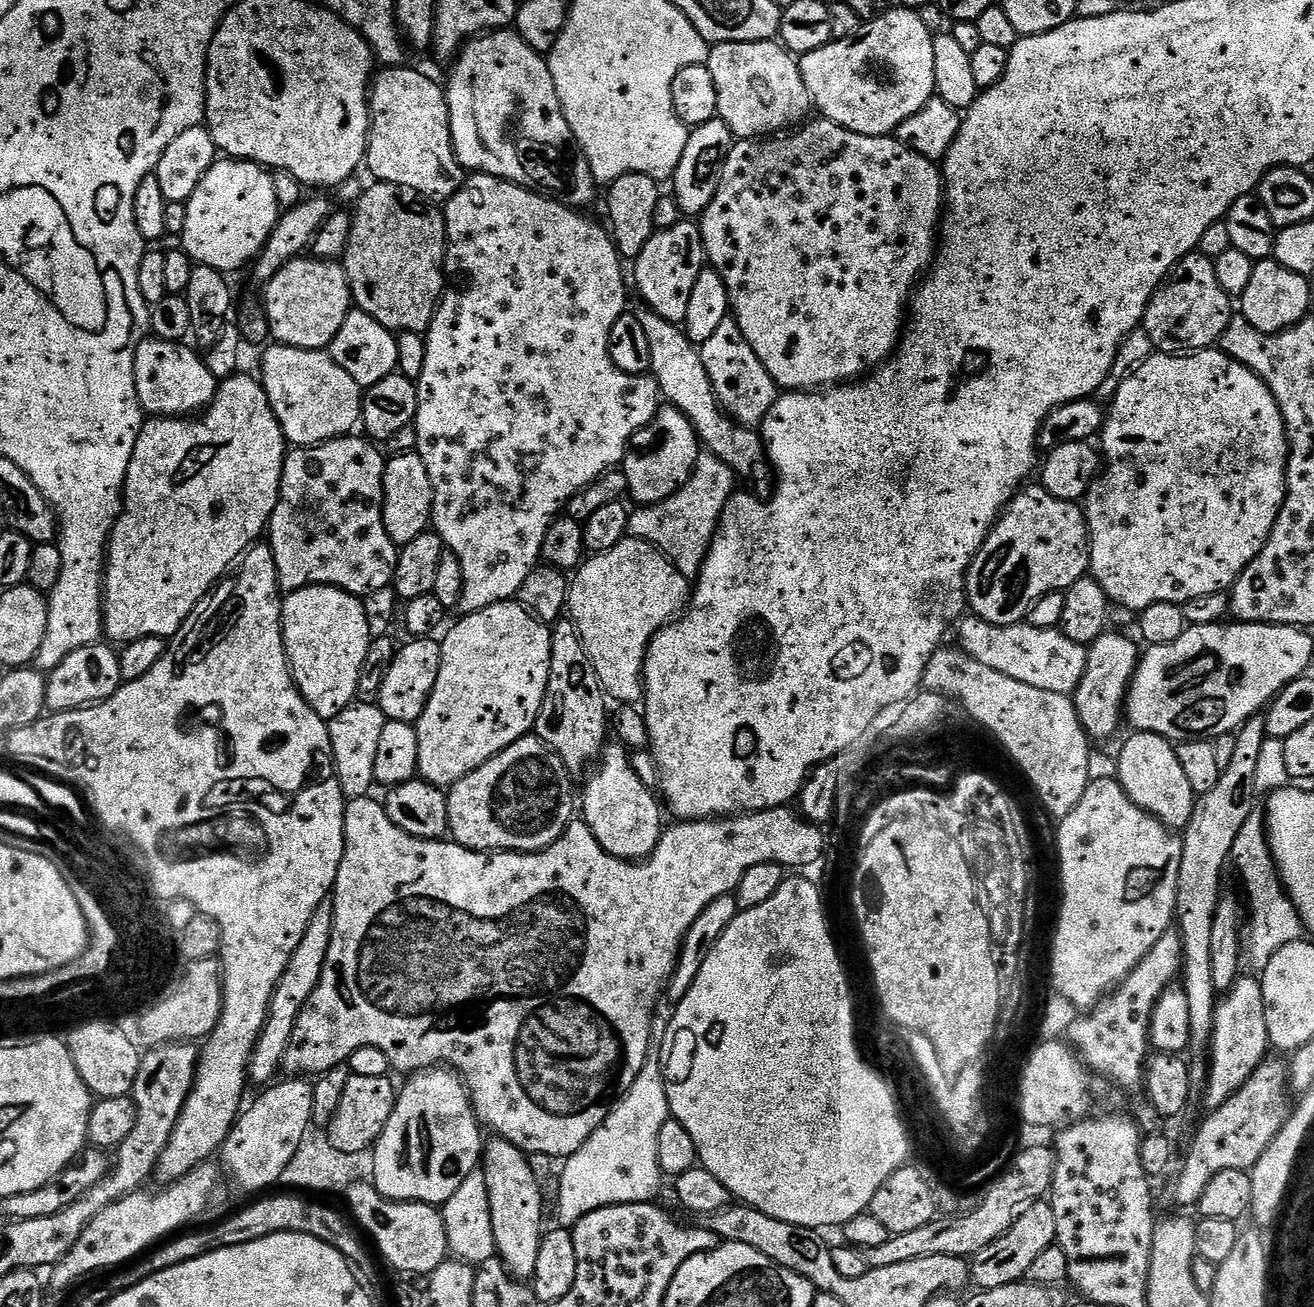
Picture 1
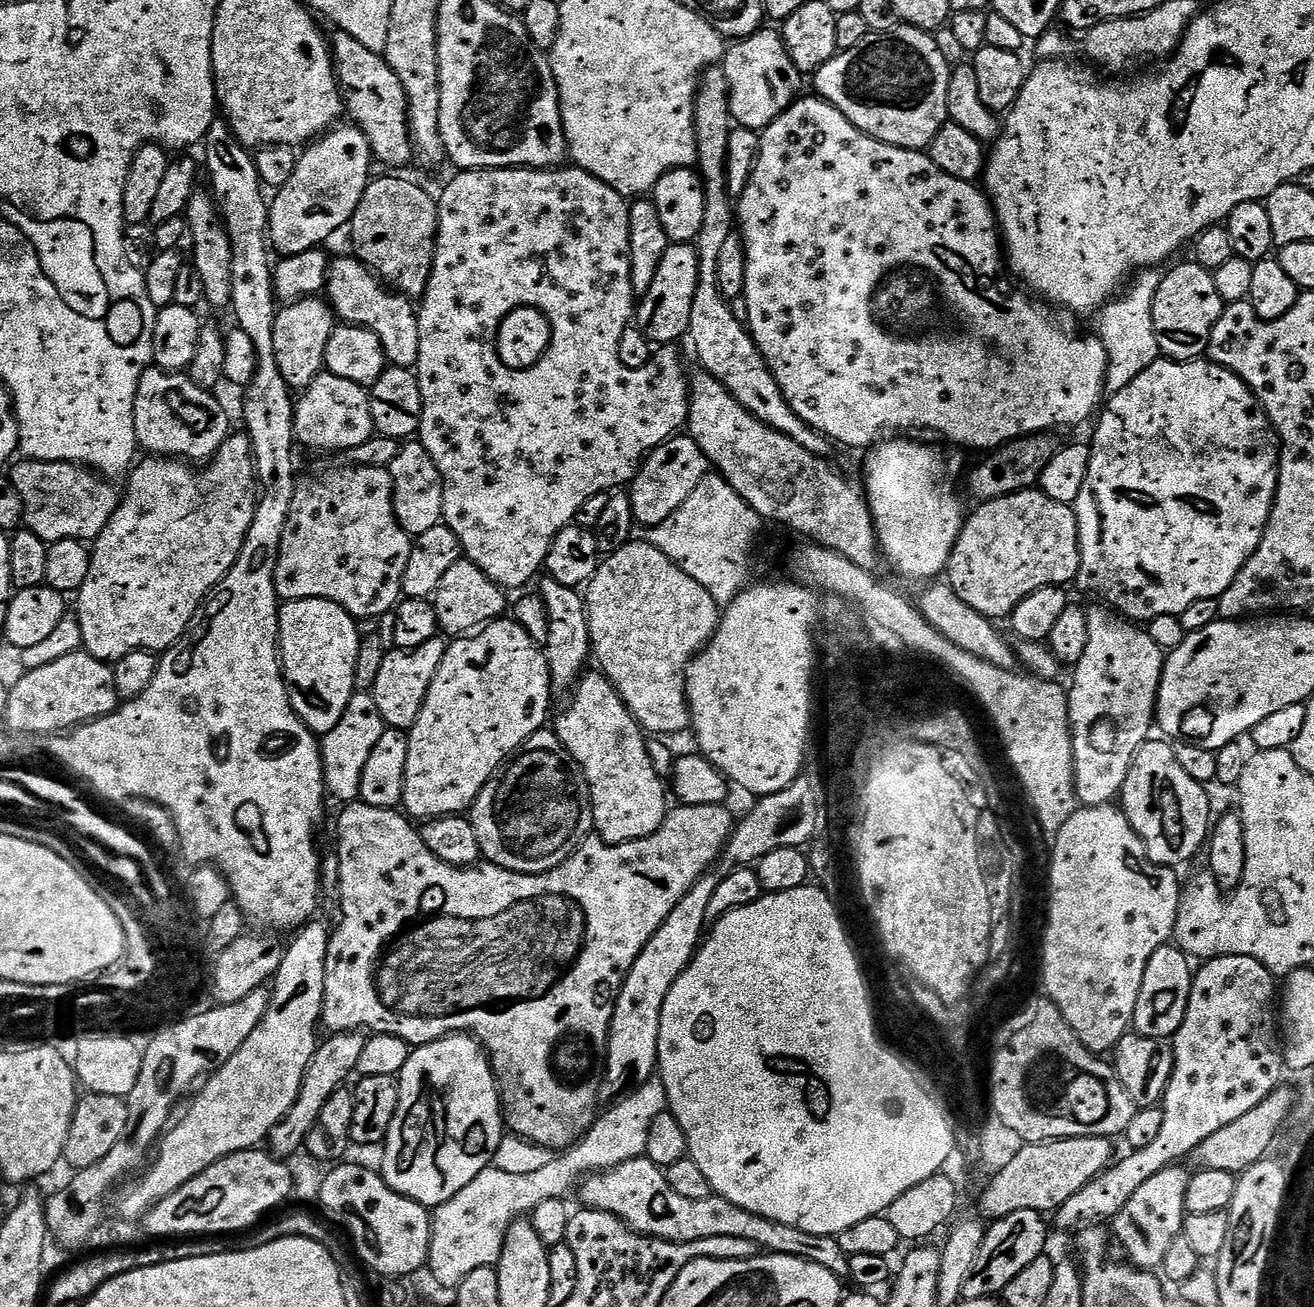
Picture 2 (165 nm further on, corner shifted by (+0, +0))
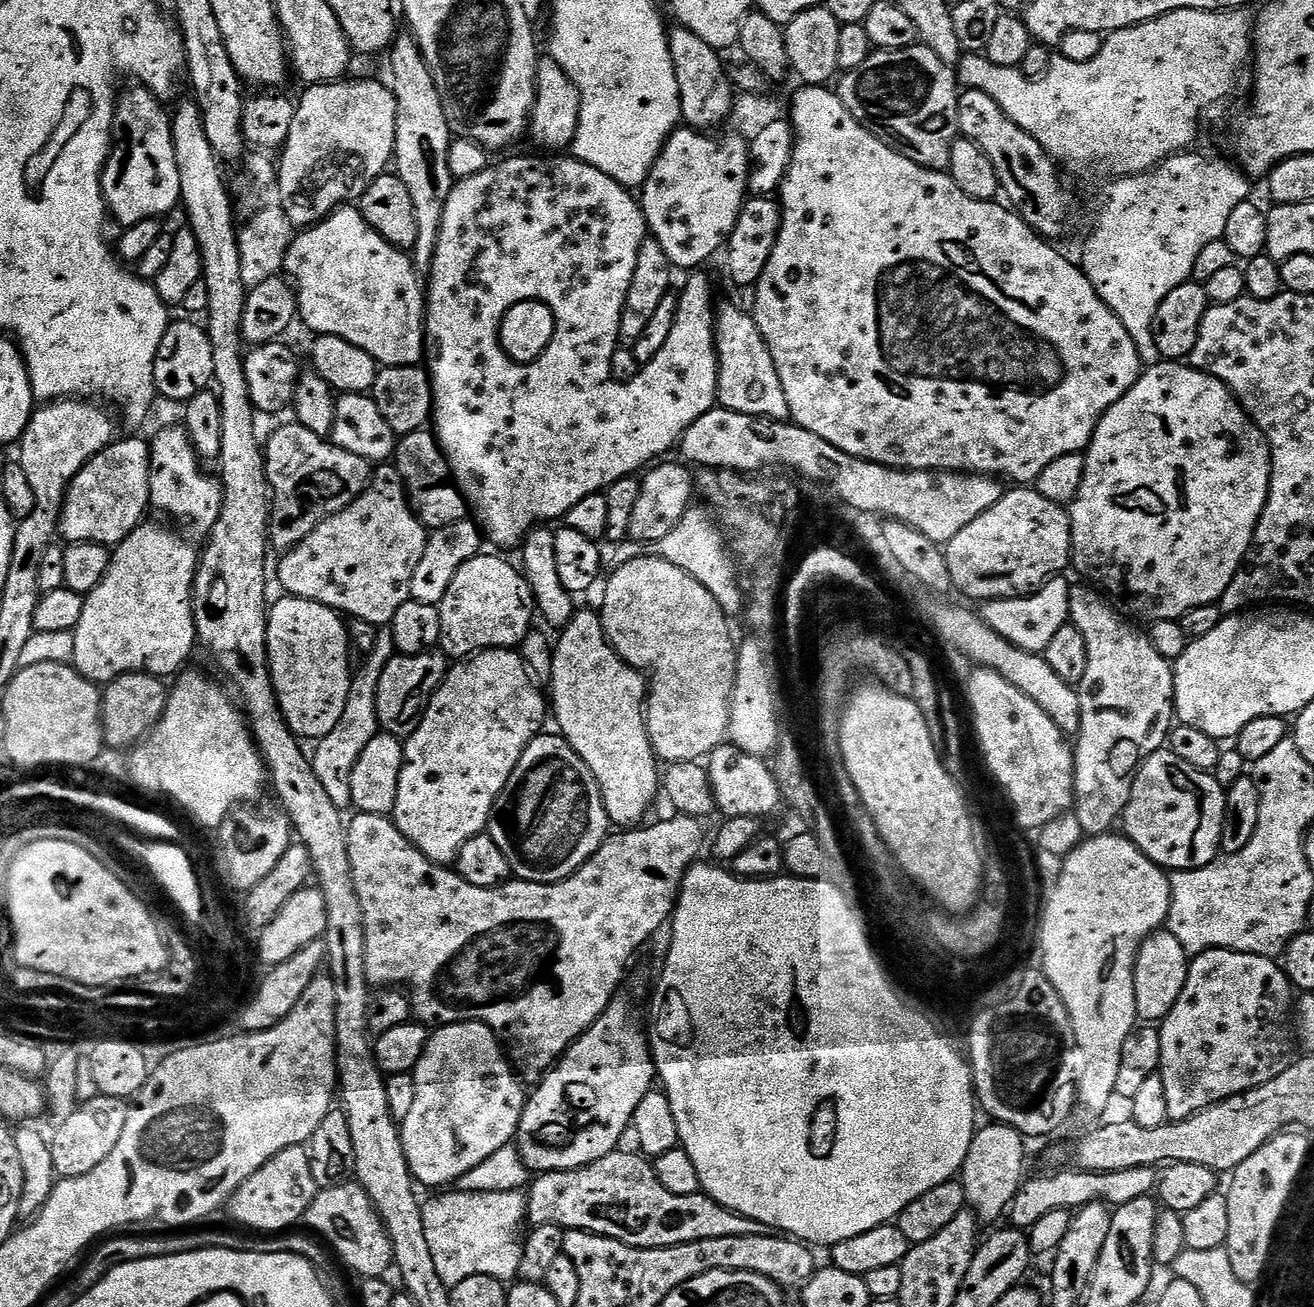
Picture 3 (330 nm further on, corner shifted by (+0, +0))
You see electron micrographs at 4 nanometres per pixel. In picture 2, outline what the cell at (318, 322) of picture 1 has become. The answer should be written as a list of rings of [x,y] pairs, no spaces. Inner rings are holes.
[[[324,298],[295,300],[293,304],[281,307],[274,322],[274,350],[278,358],[278,370],[286,378],[288,387],[305,390],[320,373],[325,371],[324,355],[330,342],[330,334],[338,326],[331,304]]]

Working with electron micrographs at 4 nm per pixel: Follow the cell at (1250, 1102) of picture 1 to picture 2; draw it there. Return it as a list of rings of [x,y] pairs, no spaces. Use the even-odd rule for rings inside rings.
[[[1173,1166],[1158,1170],[1158,1174],[1149,1178],[1111,1221],[1110,1232],[1115,1243],[1116,1240],[1120,1243],[1121,1250],[1125,1252],[1123,1255],[1138,1268],[1159,1269],[1166,1258],[1166,1250],[1170,1250],[1174,1238],[1183,1233],[1184,1217],[1188,1215],[1186,1188],[1190,1186],[1190,1172],[1185,1168]]]

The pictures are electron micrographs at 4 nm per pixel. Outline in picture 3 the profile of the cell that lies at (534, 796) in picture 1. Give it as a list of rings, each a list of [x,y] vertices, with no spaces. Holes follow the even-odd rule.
[[[541,734],[518,758],[514,774],[492,807],[487,831],[506,854],[515,879],[553,884],[573,876],[604,845],[610,821],[590,766],[578,758],[563,736]]]

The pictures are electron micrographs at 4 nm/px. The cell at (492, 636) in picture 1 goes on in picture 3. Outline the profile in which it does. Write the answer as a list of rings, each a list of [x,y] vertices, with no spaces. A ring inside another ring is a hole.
[[[488,648],[485,652],[478,652],[474,656],[461,659],[449,667],[447,676],[440,684],[440,689],[432,695],[432,701],[424,711],[424,720],[418,726],[418,730],[414,730],[414,734],[403,741],[404,765],[402,774],[398,778],[398,798],[394,802],[394,810],[390,817],[396,829],[428,860],[445,866],[451,865],[462,850],[462,846],[466,846],[470,838],[481,835],[487,829],[488,821],[492,819],[492,807],[496,805],[496,799],[502,794],[510,774],[514,774],[514,766],[518,766],[518,758],[522,758],[530,741],[535,736],[541,735],[543,728],[540,727],[544,724],[544,708],[546,712],[546,696],[545,693],[543,696],[536,687],[538,687],[537,681],[525,666],[519,651],[511,648]]]

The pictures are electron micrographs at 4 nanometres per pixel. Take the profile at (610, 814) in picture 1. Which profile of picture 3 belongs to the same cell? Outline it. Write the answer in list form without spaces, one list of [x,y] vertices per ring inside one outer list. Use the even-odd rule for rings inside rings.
[[[578,610],[572,615],[572,621],[555,637],[554,647],[552,650],[552,678],[550,681],[552,687],[552,696],[550,692],[550,708],[556,711],[556,724],[559,735],[564,737],[565,742],[571,746],[578,754],[578,758],[582,758],[582,762],[586,762],[586,766],[590,766],[590,770],[594,774],[594,778],[598,782],[598,790],[602,794],[602,802],[606,806],[606,814],[609,821],[616,826],[636,826],[641,823],[640,820],[652,808],[652,803],[655,802],[656,796],[661,795],[662,792],[662,772],[658,765],[658,757],[652,751],[652,743],[648,737],[648,725],[646,723],[646,697],[650,691],[649,681],[646,679],[645,673],[641,672],[639,668],[631,668],[629,664],[621,658],[621,656],[612,649],[612,644],[608,640],[608,636],[604,633],[604,627],[600,621],[599,611],[592,610],[592,612],[584,612]]]

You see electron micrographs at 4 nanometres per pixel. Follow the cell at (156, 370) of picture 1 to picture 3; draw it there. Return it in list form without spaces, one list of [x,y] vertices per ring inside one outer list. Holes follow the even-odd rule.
[[[183,427],[164,428],[150,440],[150,494],[153,509],[176,520],[185,520],[183,531],[193,537],[207,538],[222,514],[224,487],[215,475],[207,476],[205,465],[196,457],[194,446]]]

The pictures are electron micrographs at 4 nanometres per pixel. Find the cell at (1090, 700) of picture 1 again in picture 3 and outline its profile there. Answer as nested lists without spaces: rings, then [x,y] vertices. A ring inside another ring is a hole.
[[[1095,587],[1072,588],[1070,594],[1071,623],[1082,630],[1086,638],[1086,678],[1078,686],[1080,705],[1084,711],[1084,724],[1074,740],[1076,758],[1076,790],[1074,813],[1081,822],[1085,837],[1107,836],[1117,827],[1123,817],[1124,808],[1130,802],[1136,771],[1150,754],[1161,751],[1169,743],[1174,727],[1174,671],[1173,665],[1148,641],[1143,631],[1127,624],[1110,605],[1109,601]]]

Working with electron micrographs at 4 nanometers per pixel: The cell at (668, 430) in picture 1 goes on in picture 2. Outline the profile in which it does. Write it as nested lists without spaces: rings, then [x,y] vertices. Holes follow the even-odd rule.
[[[677,434],[662,442],[644,457],[644,462],[630,485],[632,509],[637,525],[653,528],[666,522],[666,518],[670,518],[670,514],[674,514],[674,510],[678,510],[678,506],[682,506],[682,502],[690,498],[690,493],[698,487],[698,482],[702,482],[702,478],[709,475],[709,472],[708,460],[691,436]]]

